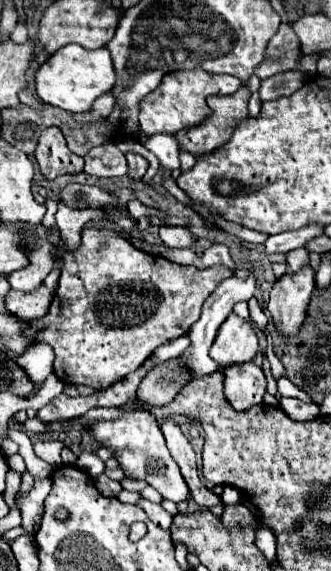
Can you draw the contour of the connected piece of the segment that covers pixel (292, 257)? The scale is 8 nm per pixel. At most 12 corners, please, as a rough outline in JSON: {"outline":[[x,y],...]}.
{"outline":[[304,247],[286,253],[290,271],[310,263]]}

